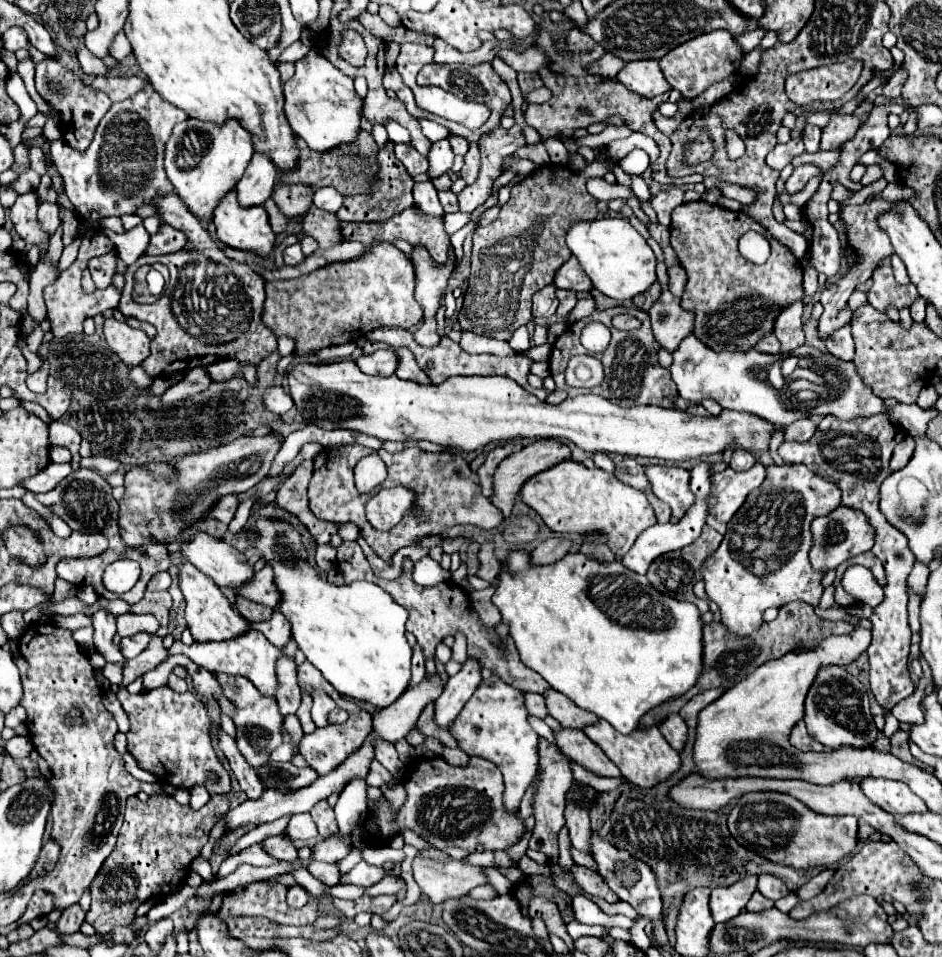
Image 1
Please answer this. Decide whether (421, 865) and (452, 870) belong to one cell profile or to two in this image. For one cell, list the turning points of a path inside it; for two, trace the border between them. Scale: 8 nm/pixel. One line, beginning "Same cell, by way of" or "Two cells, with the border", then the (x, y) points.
Same cell, by way of (436, 866)

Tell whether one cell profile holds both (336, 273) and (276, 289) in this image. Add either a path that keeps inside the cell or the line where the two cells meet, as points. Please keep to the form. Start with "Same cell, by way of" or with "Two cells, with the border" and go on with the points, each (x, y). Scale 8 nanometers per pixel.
Same cell, by way of (307, 283)

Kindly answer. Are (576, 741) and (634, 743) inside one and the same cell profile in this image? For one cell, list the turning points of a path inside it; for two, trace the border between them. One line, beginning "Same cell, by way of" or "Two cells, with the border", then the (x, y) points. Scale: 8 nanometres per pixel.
Two cells, with the border (584, 731), (601, 748), (605, 756), (619, 768), (624, 778)

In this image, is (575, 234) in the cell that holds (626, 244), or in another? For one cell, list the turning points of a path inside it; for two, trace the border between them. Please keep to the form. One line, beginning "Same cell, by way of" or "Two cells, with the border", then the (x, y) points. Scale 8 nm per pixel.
Same cell, by way of (599, 249)

